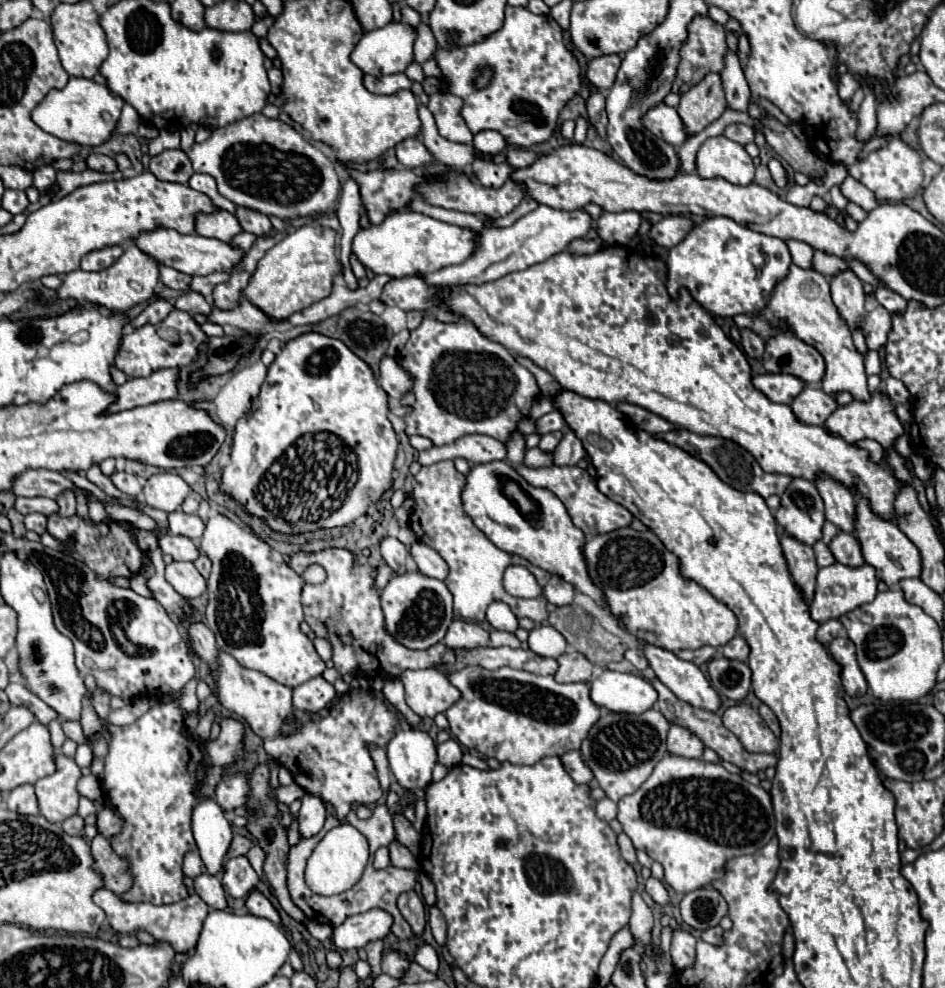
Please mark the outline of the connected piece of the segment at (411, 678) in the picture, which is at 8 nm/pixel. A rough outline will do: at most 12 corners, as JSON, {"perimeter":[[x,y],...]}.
{"perimeter":[[408,669],[398,679],[408,707],[432,719],[460,699],[436,669]]}

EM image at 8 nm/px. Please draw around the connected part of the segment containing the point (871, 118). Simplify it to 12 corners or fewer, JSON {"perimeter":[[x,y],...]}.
{"perimeter":[[866,93],[858,111],[858,139],[876,131],[876,93]]}

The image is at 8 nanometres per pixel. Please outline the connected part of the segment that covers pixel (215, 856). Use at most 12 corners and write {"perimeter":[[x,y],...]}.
{"perimeter":[[214,799],[194,807],[192,831],[208,875],[224,869],[232,825]]}

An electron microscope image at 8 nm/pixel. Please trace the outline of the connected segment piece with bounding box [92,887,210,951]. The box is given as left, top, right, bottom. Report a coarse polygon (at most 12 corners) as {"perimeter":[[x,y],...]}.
{"perimeter":[[102,887],[92,895],[122,935],[150,933],[174,951],[196,947],[208,905],[126,903]]}

